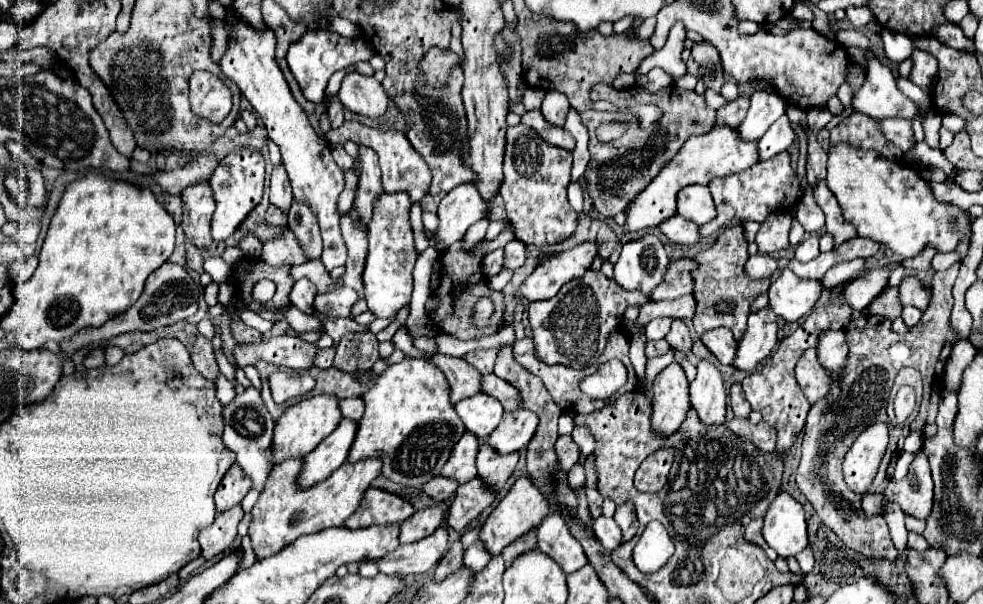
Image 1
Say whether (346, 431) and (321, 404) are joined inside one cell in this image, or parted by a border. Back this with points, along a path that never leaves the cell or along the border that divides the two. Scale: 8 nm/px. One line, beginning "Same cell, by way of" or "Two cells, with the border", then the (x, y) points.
Two cells, with the border (303, 458), (305, 454), (316, 449), (324, 439), (329, 438), (343, 418)

